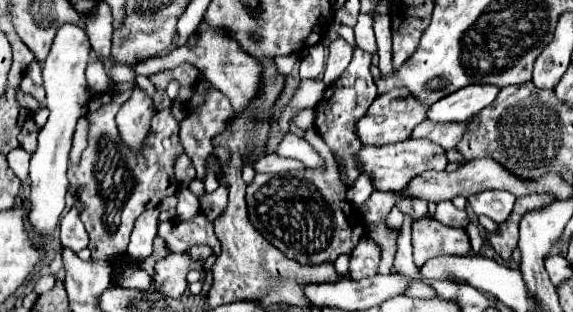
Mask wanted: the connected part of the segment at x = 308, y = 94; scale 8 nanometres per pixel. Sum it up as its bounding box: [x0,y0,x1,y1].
[278,78,326,130]

